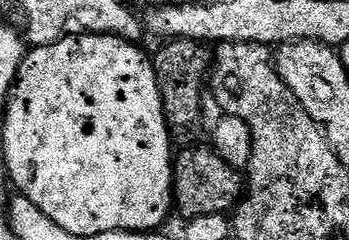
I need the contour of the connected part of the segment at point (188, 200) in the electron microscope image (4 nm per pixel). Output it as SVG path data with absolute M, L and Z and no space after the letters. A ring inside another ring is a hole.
M211 146L180 148L172 166L172 202L185 221L206 214L228 216L244 198L246 180L241 169L230 166ZM205 147L205 148L204 148Z

